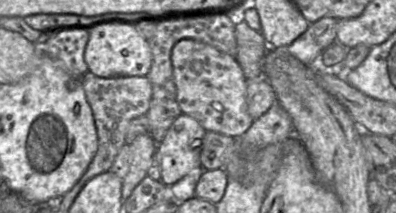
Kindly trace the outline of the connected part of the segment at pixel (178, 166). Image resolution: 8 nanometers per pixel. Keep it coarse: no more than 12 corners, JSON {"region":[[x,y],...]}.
{"region":[[184,113],[158,143],[161,181],[201,168],[206,132]]}

